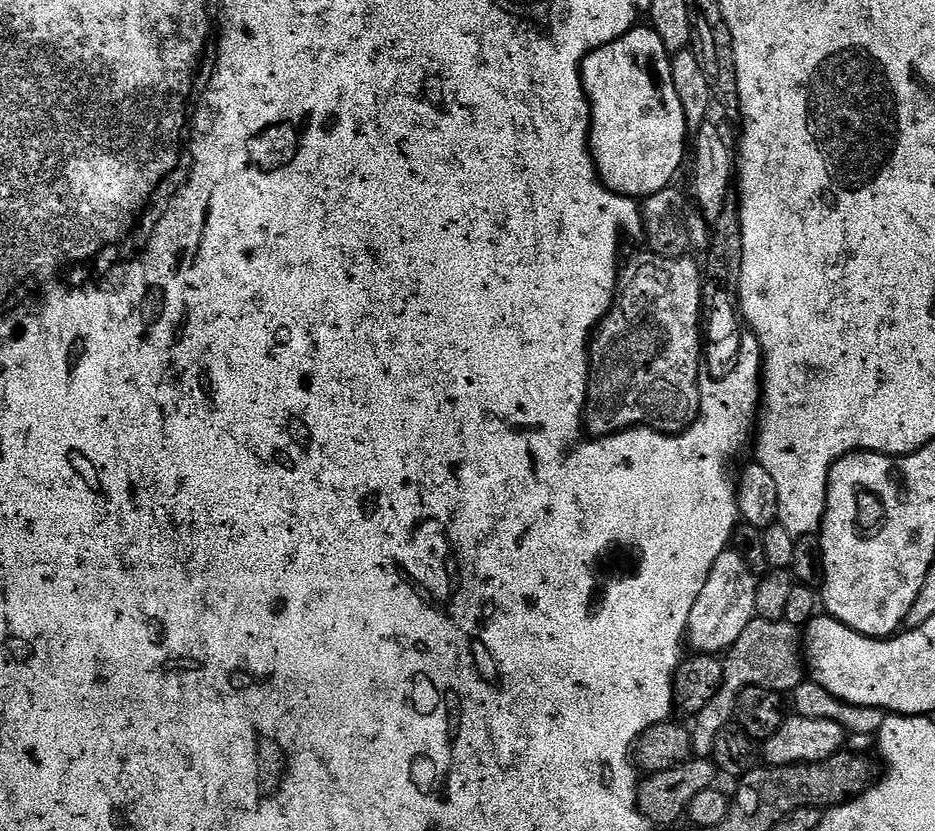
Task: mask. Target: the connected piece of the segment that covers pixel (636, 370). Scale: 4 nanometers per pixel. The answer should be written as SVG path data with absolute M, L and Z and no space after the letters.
M643 250L628 265L619 269L616 278L616 296L612 299L612 305L610 306L608 313L600 321L600 325L596 327L595 332L592 334L591 341L588 346L588 400L584 403L584 419L582 421L582 428L589 437L599 438L601 436L612 436L615 432L624 432L627 428L653 428L656 432L664 432L667 436L677 436L679 432L685 432L689 426L692 425L700 417L700 362L702 359L702 312L700 316L700 307L705 307L706 297L704 295L704 281L702 279L702 268L699 263L696 264L691 260L691 255L685 254L683 256L666 256L663 254L657 254L651 250Z

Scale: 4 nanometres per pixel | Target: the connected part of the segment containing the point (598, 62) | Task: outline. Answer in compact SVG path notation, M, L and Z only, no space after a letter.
M633 26L625 36L619 36L614 42L606 46L596 48L587 56L583 64L580 65L580 79L584 81L584 92L588 95L588 105L592 108L592 131L590 133L590 147L592 150L592 160L596 163L596 173L600 175L600 180L611 192L617 192L619 196L630 196L633 198L643 198L650 194L658 194L658 190L669 187L676 176L676 171L680 168L680 163L684 160L684 143L690 140L688 123L682 114L682 102L678 102L678 94L674 90L674 78L672 77L672 56L662 44L659 34L649 26Z

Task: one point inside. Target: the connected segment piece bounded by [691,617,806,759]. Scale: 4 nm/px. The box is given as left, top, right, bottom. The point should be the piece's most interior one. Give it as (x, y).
(769, 652)

